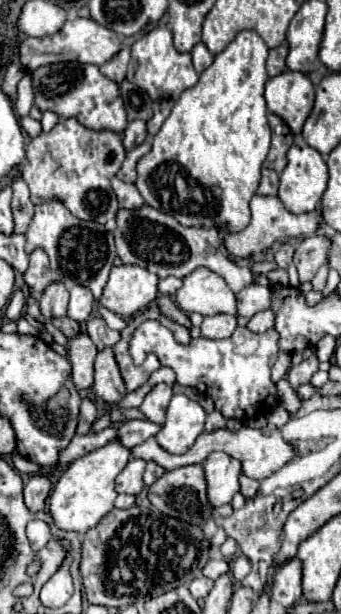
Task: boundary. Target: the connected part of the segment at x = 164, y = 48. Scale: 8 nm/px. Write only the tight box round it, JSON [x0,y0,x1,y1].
[126,26,198,136]

